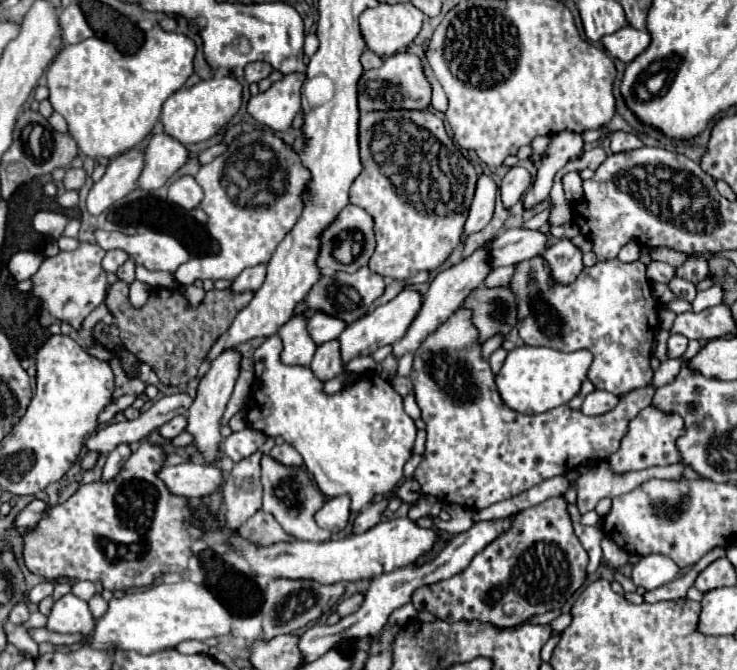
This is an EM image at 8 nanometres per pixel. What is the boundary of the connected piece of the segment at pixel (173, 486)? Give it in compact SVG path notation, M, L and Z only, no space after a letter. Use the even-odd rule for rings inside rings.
M181 463L159 469L157 477L165 483L169 493L187 499L199 499L223 485L223 471L217 465Z

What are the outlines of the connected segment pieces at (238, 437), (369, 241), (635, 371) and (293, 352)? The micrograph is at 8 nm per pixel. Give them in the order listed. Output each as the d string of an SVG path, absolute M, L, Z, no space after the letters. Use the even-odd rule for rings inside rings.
M241 429L241 431L235 431L231 433L225 441L223 441L223 453L233 459L235 463L249 457L251 453L255 453L263 443L265 443L265 435L261 431L255 431L255 429Z
M347 205L339 215L337 221L329 223L321 233L321 253L317 255L319 269L331 271L347 271L353 273L367 265L375 251L375 235L373 235L373 217L365 213L365 209Z
M533 257L533 259L527 259L527 261L521 261L517 265L517 271L511 279L511 289L513 293L517 295L517 331L521 335L521 339L527 343L527 345L543 345L543 347L553 347L553 349L559 349L559 351L577 351L577 349L589 349L593 353L593 363L589 367L589 381L595 385L595 389L603 389L603 391L609 391L617 397L633 391L633 389L639 389L639 387L645 387L651 383L651 377L653 377L653 369L651 369L651 345L653 345L653 339L659 331L659 301L653 297L653 287L651 287L651 297L649 297L649 285L651 283L645 277L645 265L641 261L635 261L635 263L621 263L619 259L611 259L611 261L603 261L603 263L595 263L593 267L585 267L579 277L575 279L575 283L571 285L559 285L551 279L551 273L549 273L549 267L545 263L543 257ZM541 317L559 317L559 329L557 333L551 331L551 323L549 327L541 323Z
M293 317L279 329L279 337L283 339L283 351L281 351L283 365L309 367L317 347L311 341L305 327L307 327L305 317Z

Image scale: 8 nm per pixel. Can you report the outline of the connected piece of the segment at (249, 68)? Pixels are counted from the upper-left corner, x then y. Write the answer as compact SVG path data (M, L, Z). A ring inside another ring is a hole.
M249 63L249 65L245 65L245 81L247 83L259 83L271 71L273 71L273 67L269 63Z

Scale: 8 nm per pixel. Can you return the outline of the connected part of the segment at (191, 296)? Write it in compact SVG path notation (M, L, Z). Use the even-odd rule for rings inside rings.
M190 285L184 287L183 294L188 300L189 306L193 307L202 302L206 292L203 287L196 287L195 285Z

